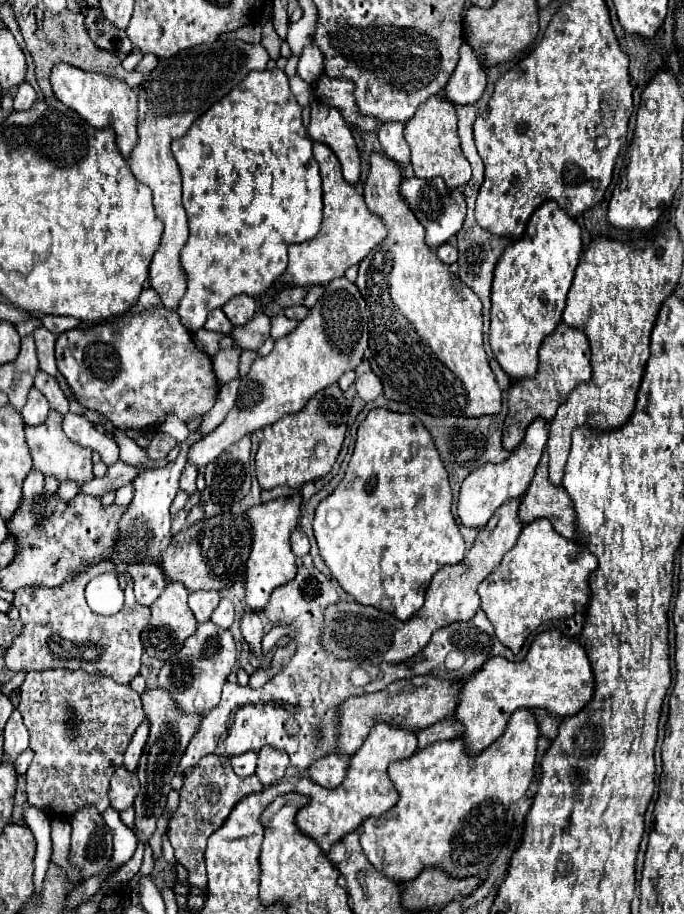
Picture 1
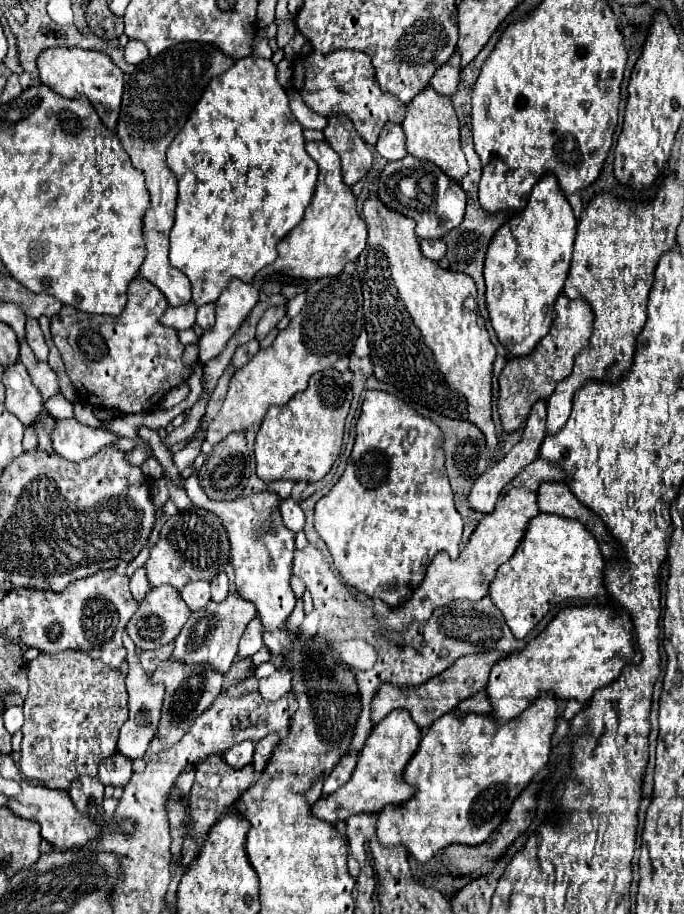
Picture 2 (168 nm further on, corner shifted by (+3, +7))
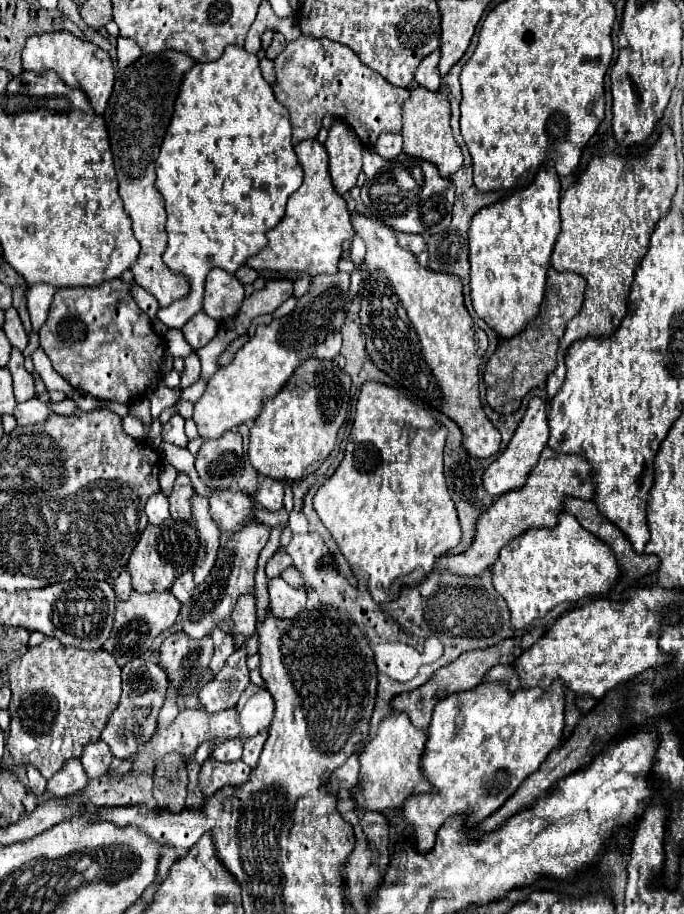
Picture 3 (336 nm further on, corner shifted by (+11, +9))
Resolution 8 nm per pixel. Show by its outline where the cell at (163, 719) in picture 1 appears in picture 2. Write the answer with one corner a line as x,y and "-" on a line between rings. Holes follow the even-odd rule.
167,658
151,674
151,680
163,682
167,688
157,734
165,738
165,748
169,748
181,740
181,736
191,728
193,720
201,712
205,712
211,706
211,702
221,694
223,674
215,672
215,668
211,668
211,664
179,664
179,660

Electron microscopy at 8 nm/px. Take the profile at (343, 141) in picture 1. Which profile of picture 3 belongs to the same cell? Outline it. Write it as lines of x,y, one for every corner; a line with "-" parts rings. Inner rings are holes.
335,118
325,140
325,148
329,154
329,174
333,178
333,186
339,194
345,194
355,186
361,172
363,144
359,142
355,130

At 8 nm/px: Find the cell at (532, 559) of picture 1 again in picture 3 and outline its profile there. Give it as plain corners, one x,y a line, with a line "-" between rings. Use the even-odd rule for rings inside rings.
563,512
559,514
555,528
527,530
527,534
511,540
501,550
491,572
495,590
509,606
511,626
523,630
561,602
605,594
617,578
617,562
605,542
585,530
575,516

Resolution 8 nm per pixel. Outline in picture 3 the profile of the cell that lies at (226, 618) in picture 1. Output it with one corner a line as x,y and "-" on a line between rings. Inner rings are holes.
195,494
191,498
191,512
193,512
195,526
199,530
199,542
201,542
201,554
199,554
199,560
193,566
193,574
195,574
195,582
201,584
201,582
205,582
211,568
215,566
221,532
217,530
215,522
211,522
211,516
209,516
209,510
207,510
207,498

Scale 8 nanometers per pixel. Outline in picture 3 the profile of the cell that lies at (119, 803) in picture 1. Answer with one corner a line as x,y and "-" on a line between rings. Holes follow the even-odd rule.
99,740
99,742
93,742
93,744
85,746
81,762
83,762
83,768
85,768
87,776
93,778
93,780
99,780
101,776
107,774
109,766
113,762
113,754
111,754
109,746
103,740

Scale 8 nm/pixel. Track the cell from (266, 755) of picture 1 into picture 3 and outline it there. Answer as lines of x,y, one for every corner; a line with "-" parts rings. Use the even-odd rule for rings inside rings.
261,730
261,732
257,732
255,736
245,738
243,758
241,758
241,760
243,760
247,766
251,766
251,768
257,766
257,760
259,760
259,754
261,754
261,750
263,750
265,740
267,740
267,730

